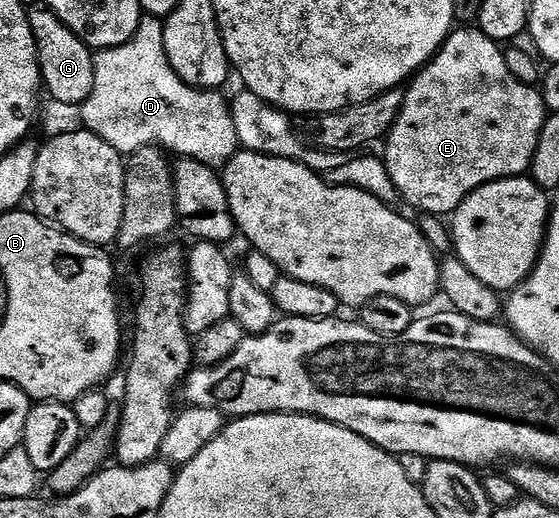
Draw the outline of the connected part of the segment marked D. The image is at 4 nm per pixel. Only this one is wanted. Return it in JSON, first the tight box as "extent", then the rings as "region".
{"extent":[79,17,239,165],"region":[[[145,17],[138,24],[137,31],[125,43],[96,52],[93,61],[95,85],[79,107],[81,119],[85,122],[82,124],[94,135],[107,141],[107,145],[122,153],[147,147],[154,139],[159,146],[174,151],[174,156],[197,159],[201,163],[210,165],[224,165],[239,150],[230,100],[224,99],[220,90],[193,87],[178,77],[175,69],[171,69],[167,61],[167,53],[163,45],[164,32],[160,18]]]}

